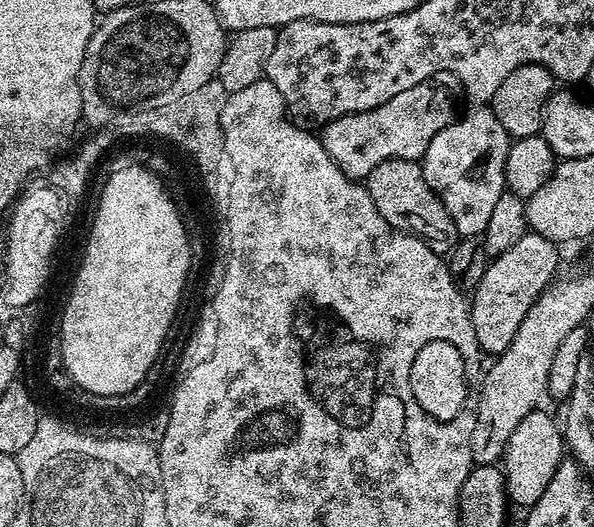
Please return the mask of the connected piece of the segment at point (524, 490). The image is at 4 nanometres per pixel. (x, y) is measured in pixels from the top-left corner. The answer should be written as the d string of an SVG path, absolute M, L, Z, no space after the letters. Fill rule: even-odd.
M535 411L524 415L516 431L512 431L512 439L508 439L504 454L504 472L506 475L506 495L523 507L529 507L544 495L544 487L552 483L552 475L556 475L556 467L564 460L564 433L558 425L543 411Z

